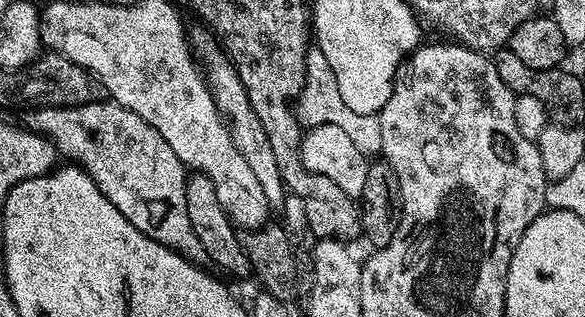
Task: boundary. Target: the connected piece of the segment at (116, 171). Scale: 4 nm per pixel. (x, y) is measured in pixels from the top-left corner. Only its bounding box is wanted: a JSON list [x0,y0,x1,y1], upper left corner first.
[20,99,206,263]

